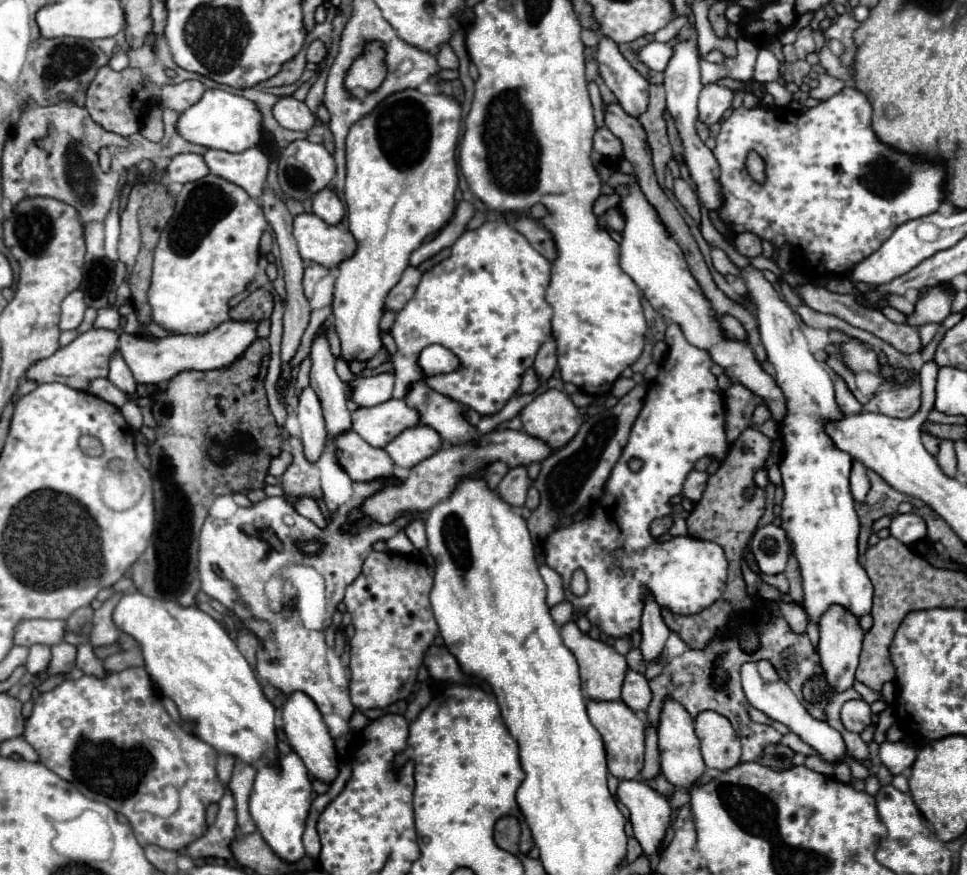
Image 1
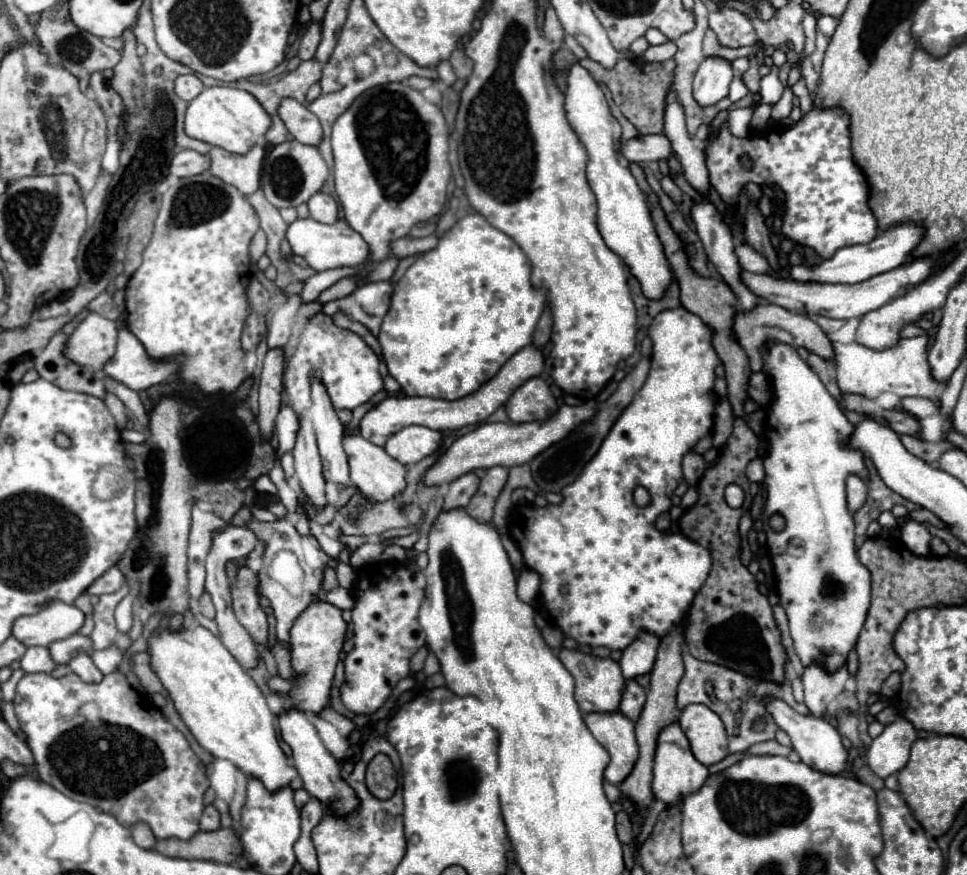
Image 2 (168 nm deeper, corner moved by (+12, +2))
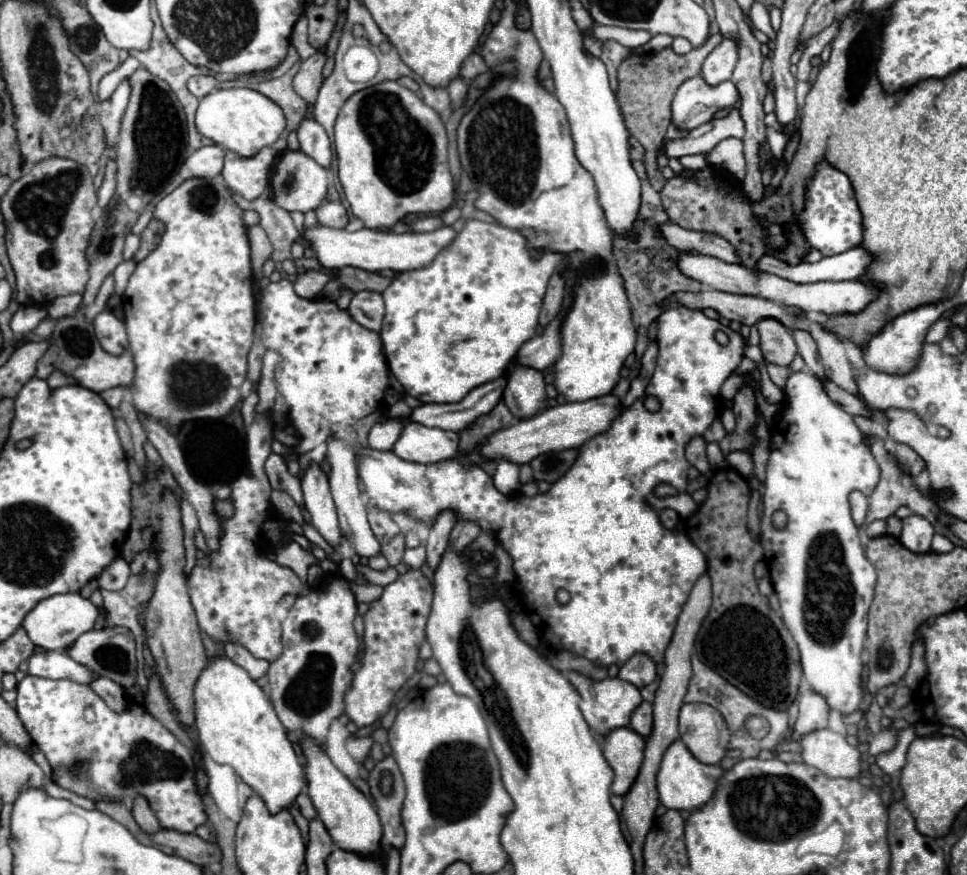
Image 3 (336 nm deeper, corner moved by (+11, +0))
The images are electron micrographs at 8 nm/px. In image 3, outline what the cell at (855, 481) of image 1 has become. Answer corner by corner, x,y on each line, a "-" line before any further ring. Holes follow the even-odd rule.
853,491
849,495
849,503
851,503
851,515
853,515
853,521
857,527
863,525
865,521
865,515
867,515
867,497
859,491

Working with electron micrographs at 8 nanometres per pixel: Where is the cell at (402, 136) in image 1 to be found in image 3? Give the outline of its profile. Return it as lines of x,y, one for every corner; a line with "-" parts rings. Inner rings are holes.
383,81
345,101
335,123
335,151
345,197
367,229
391,227
409,213
443,213
453,203
445,125
435,109
397,81

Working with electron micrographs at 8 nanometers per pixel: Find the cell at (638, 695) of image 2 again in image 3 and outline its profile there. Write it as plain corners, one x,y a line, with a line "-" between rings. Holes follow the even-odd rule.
643,701
637,709
635,709
635,713
633,713
633,717
631,717
631,729
635,731
635,733
639,733
643,739
647,739
649,735
651,735
651,725
653,725
653,717
651,717
651,703
647,703
647,701

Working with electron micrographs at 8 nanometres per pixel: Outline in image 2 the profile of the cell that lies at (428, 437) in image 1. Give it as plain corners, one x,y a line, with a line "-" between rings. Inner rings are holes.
410,425
394,433
386,441
384,451
396,461
400,461
402,465
412,465
422,461
430,453
434,453
440,443
442,443
440,431
434,431
422,425

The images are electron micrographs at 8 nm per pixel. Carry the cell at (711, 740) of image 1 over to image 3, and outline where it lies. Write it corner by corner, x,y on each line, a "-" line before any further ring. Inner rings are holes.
685,703
679,713
681,741
701,763
717,765
725,747
719,743
719,713
705,703

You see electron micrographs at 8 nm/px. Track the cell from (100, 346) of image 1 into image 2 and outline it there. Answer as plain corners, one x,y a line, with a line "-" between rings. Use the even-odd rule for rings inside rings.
90,313
68,337
68,343
64,347
64,355
82,367
88,367
90,371
100,373
102,367
112,359
114,347
116,347
116,323

